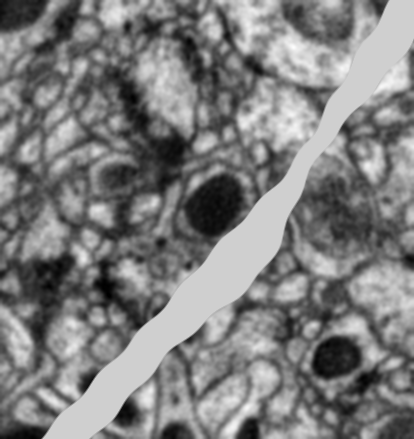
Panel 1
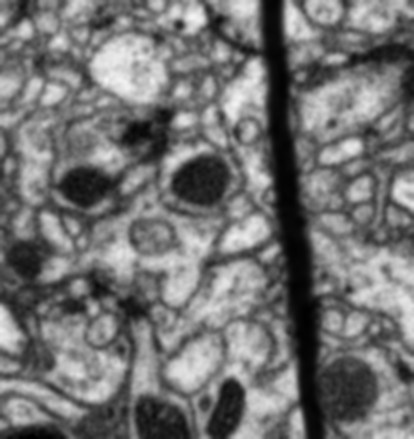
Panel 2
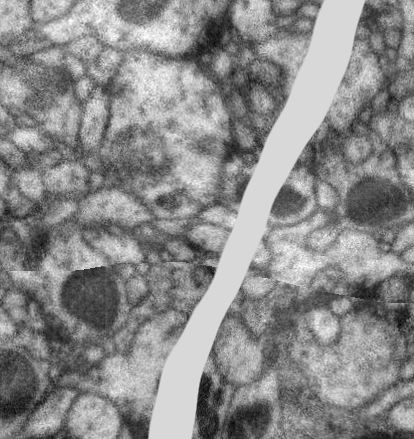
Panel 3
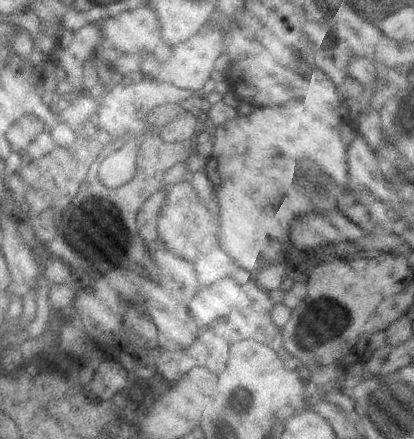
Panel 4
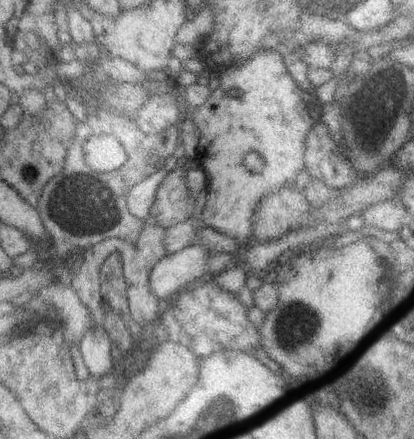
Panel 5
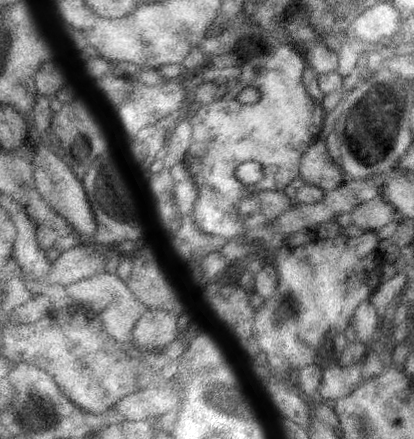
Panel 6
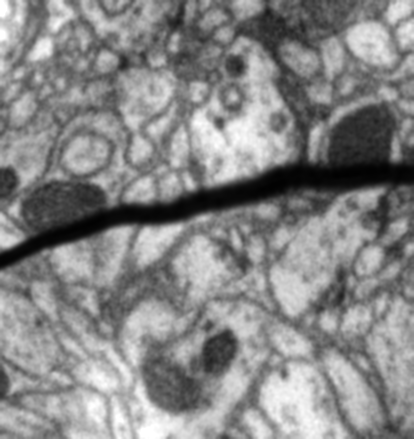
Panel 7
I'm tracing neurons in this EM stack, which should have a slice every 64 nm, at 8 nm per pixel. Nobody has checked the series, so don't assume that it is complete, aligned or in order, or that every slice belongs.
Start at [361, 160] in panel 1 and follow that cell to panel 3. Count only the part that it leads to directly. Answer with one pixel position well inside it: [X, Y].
[92, 122]

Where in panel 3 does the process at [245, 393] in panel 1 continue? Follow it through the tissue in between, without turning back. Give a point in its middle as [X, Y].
[237, 359]

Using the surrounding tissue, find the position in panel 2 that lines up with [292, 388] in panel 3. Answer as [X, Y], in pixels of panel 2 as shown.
[118, 396]

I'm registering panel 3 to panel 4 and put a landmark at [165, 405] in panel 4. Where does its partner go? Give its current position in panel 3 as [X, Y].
[259, 345]

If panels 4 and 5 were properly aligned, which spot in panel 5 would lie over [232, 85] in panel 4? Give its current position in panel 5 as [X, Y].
[194, 62]

